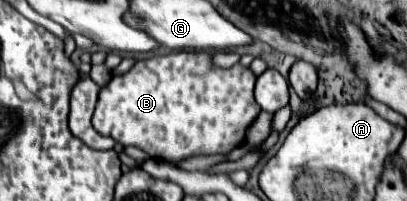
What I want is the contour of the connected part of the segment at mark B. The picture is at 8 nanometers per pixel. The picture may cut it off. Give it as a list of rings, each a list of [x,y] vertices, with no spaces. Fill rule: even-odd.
[[[177,51],[137,61],[127,73],[115,75],[99,93],[93,113],[93,127],[99,135],[111,137],[121,145],[133,145],[153,159],[177,163],[195,155],[229,155],[245,143],[247,129],[261,107],[253,97],[255,73],[249,67],[233,65],[229,69],[213,65],[211,51]]]

